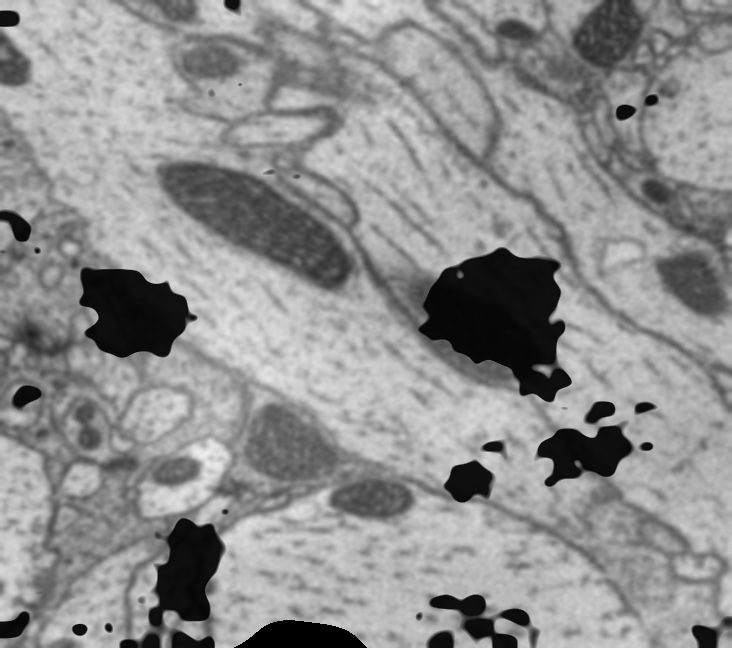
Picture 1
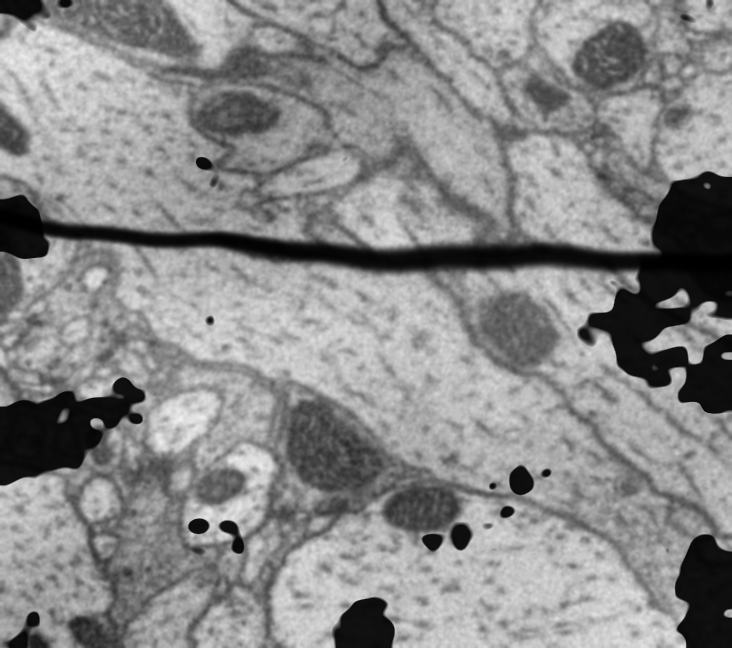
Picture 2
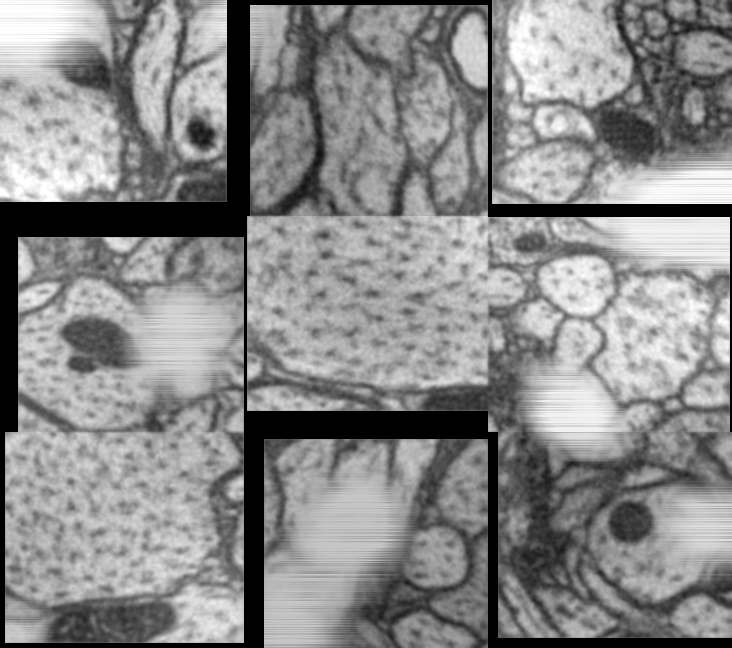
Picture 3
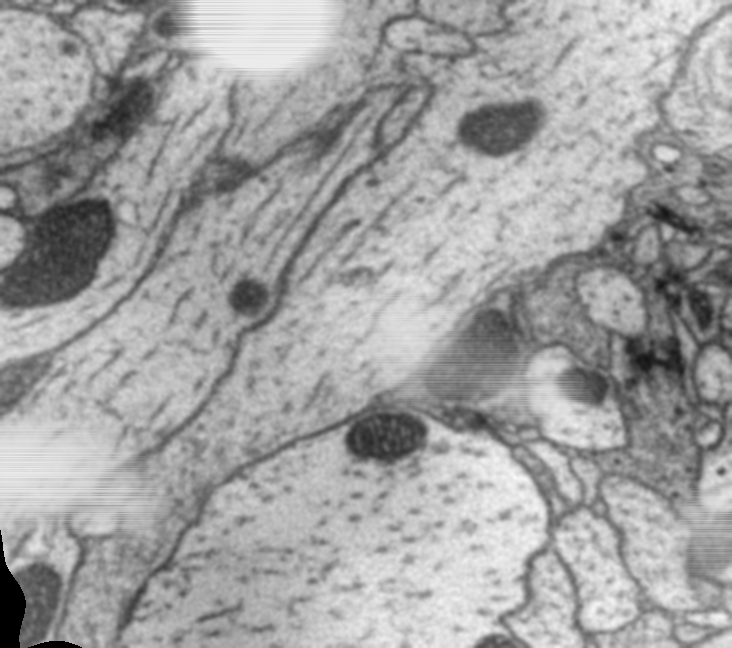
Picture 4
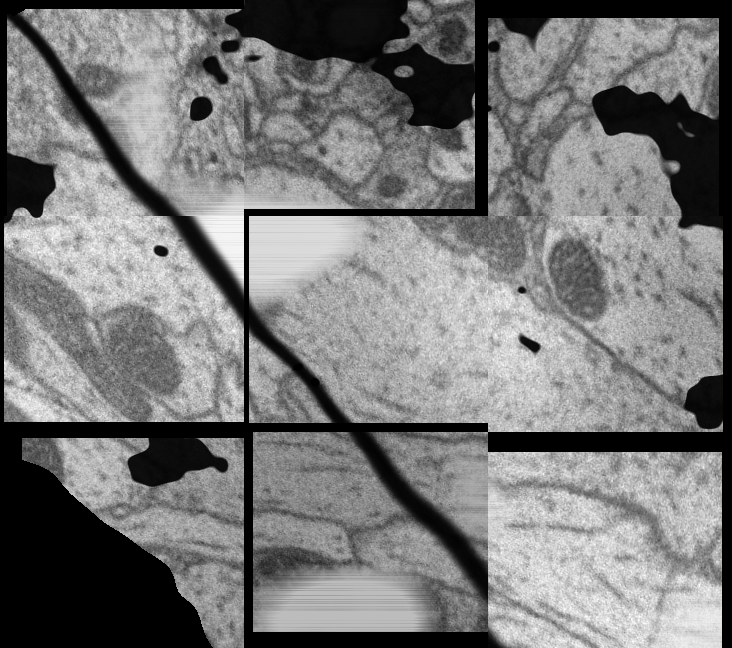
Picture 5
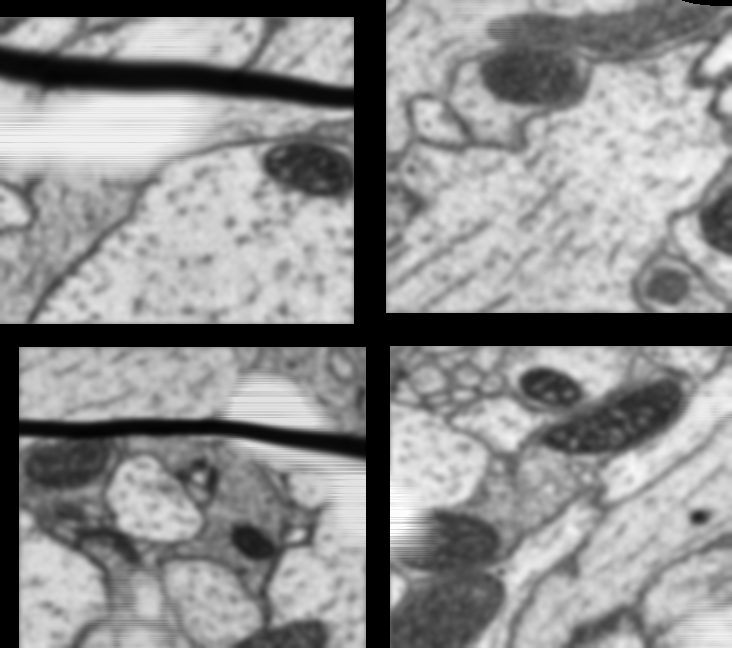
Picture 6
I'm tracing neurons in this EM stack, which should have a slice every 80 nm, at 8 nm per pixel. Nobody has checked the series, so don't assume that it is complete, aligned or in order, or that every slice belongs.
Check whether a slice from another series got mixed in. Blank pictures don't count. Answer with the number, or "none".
3

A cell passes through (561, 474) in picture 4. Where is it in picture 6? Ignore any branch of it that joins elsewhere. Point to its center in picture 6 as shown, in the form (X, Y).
(148, 599)

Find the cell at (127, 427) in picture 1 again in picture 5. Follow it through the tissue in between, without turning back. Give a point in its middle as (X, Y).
(349, 148)

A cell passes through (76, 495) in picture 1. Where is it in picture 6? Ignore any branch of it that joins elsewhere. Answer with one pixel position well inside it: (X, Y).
(310, 490)

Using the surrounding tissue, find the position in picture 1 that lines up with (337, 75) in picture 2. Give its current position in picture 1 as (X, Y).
(322, 32)

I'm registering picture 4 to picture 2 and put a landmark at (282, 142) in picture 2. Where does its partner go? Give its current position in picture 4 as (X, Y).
(464, 4)

